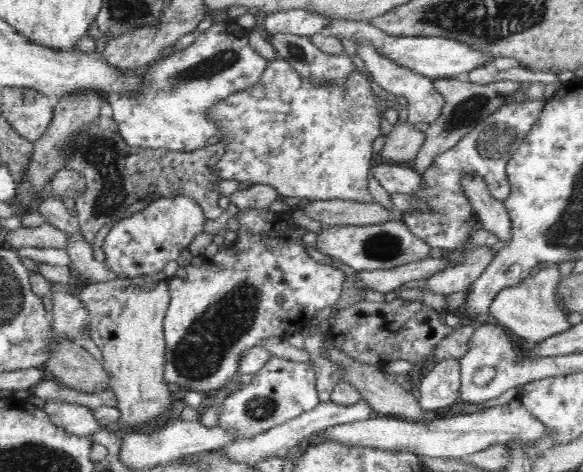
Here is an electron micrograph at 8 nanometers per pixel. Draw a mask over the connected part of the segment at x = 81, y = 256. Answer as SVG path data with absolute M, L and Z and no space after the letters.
M71 235L70 237L72 237L72 244L66 250L70 264L79 276L94 283L120 277L104 263L94 258L92 254L94 249L84 240L83 235Z

